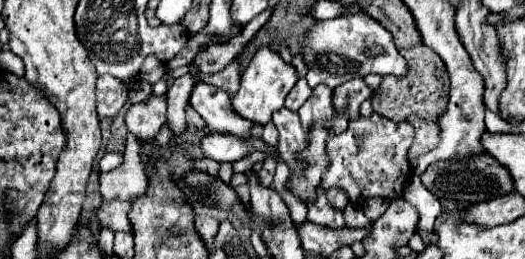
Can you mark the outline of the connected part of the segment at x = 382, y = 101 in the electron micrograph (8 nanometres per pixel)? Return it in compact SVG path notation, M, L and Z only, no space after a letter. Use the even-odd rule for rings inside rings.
M418 45L412 49L402 49L402 55L406 57L410 65L410 73L402 79L396 77L382 77L380 87L372 93L372 107L376 113L392 119L392 121L410 121L416 129L414 145L408 151L408 159L416 159L438 143L438 117L444 113L448 105L448 91L450 91L450 77L446 73L446 65L440 61L438 53L434 53L426 45Z

